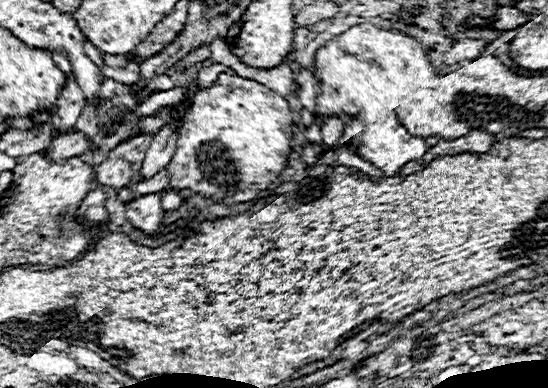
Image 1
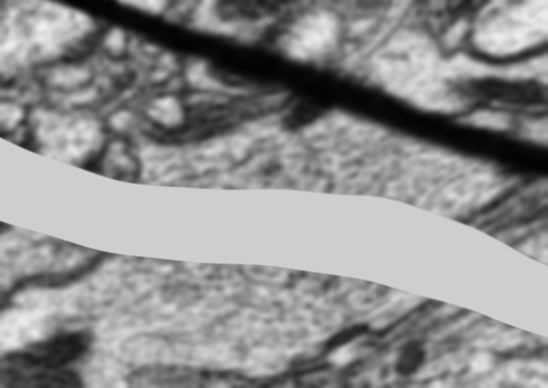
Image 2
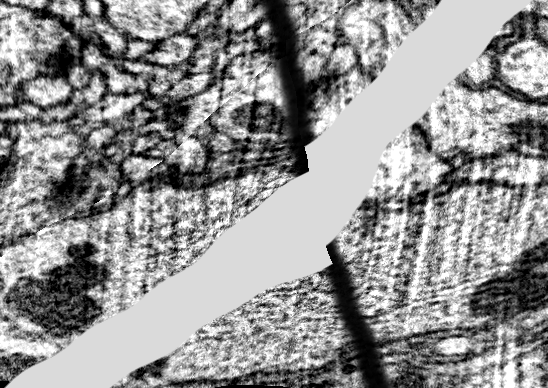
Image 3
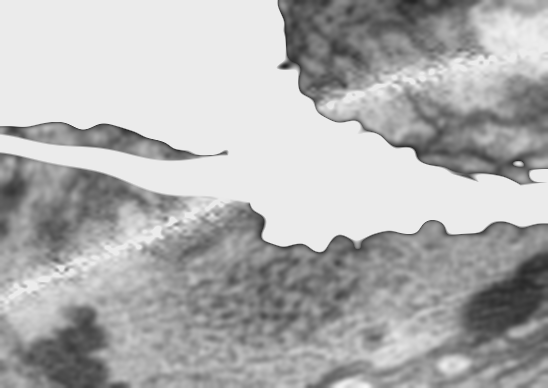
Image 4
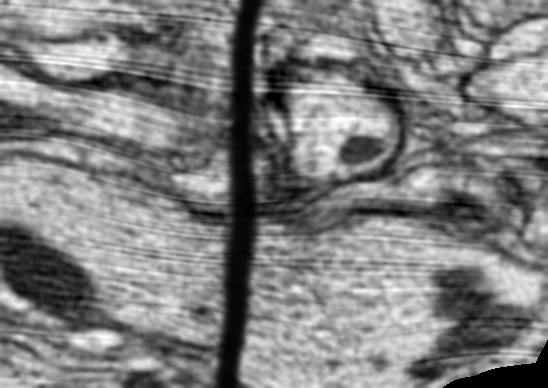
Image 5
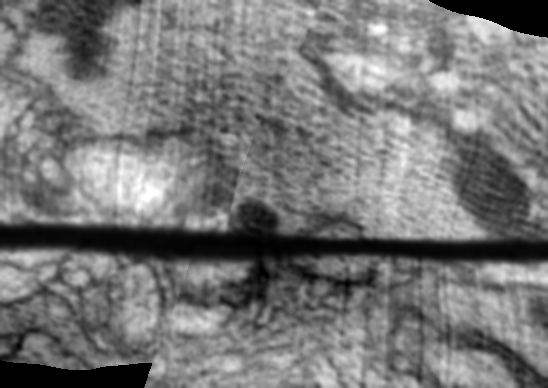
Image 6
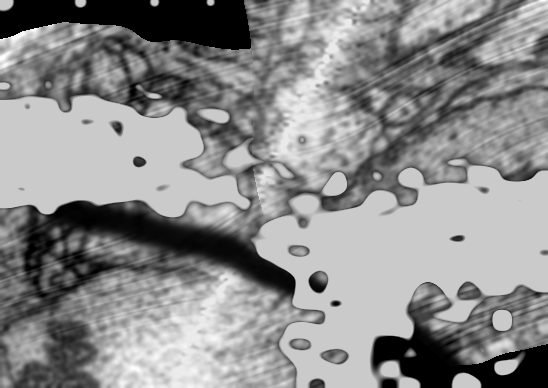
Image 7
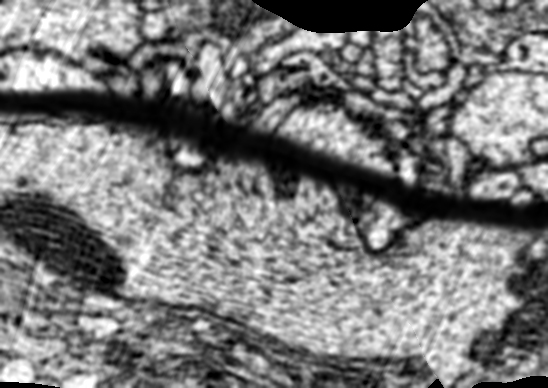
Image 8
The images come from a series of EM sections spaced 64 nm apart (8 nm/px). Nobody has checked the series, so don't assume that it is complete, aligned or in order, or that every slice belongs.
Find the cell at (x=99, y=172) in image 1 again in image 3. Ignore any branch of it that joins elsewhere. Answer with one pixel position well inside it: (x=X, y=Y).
(x=102, y=137)

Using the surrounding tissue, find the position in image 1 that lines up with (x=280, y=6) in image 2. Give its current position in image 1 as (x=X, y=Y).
(x=243, y=0)

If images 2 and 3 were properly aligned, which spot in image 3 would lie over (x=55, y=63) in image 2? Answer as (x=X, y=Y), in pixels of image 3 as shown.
(x=27, y=79)

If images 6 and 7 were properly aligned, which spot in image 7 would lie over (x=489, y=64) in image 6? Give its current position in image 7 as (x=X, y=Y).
(x=486, y=323)

